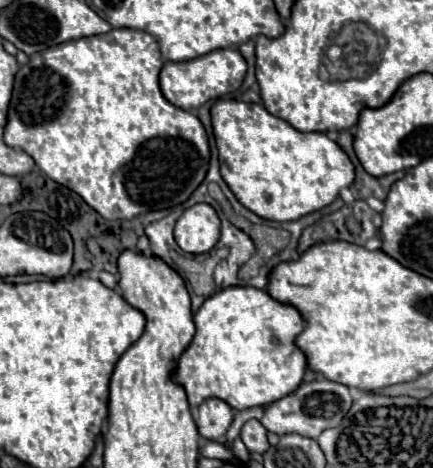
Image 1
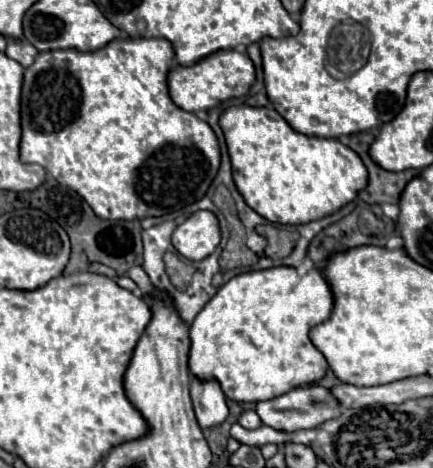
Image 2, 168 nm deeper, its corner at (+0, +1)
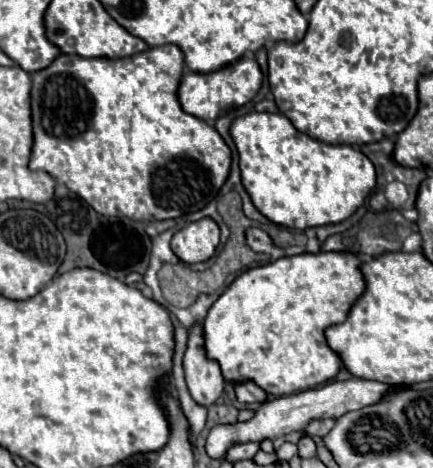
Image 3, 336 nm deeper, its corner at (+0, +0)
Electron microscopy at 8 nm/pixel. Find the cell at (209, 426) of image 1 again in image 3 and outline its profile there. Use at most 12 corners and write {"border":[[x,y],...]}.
{"border":[[201,326],[189,334],[183,370],[205,408],[223,394],[219,364],[205,358]]}

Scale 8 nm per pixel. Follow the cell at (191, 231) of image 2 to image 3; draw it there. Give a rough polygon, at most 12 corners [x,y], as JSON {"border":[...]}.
{"border":[[201,218],[173,234],[171,250],[185,264],[209,260],[219,226]]}

